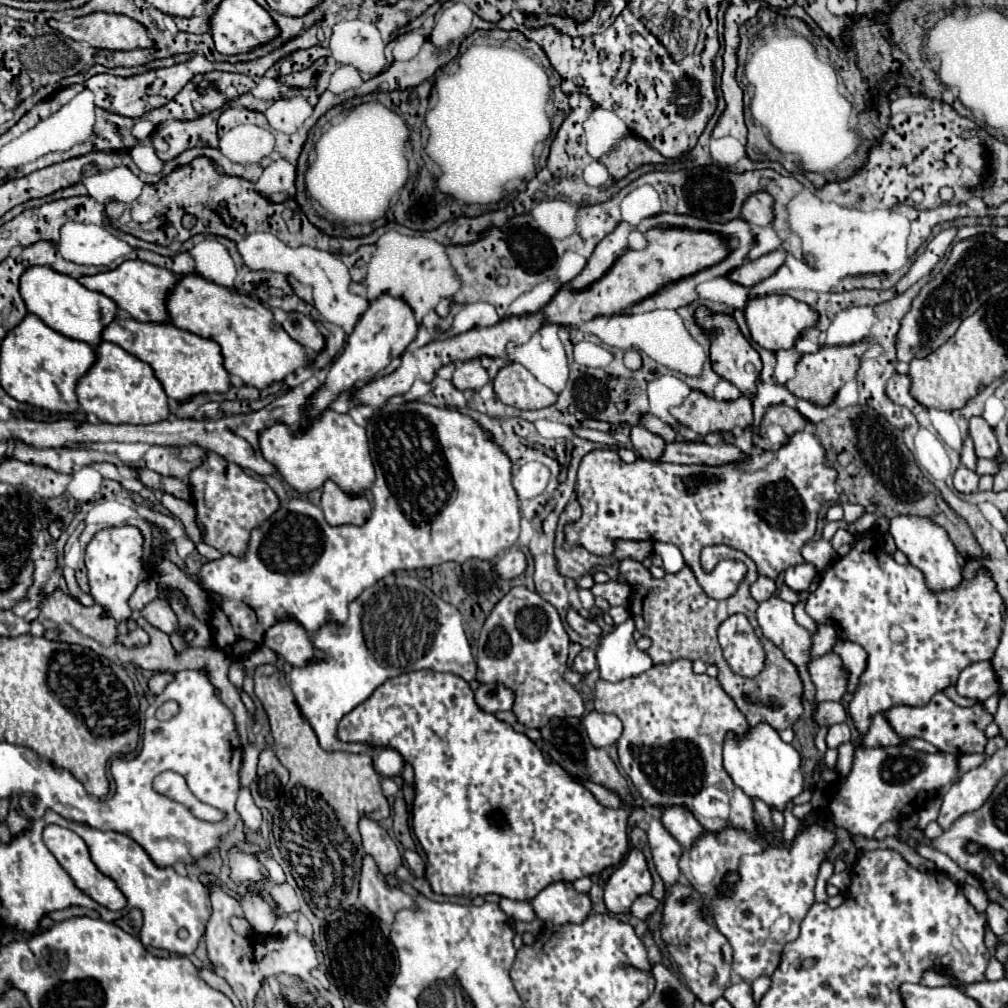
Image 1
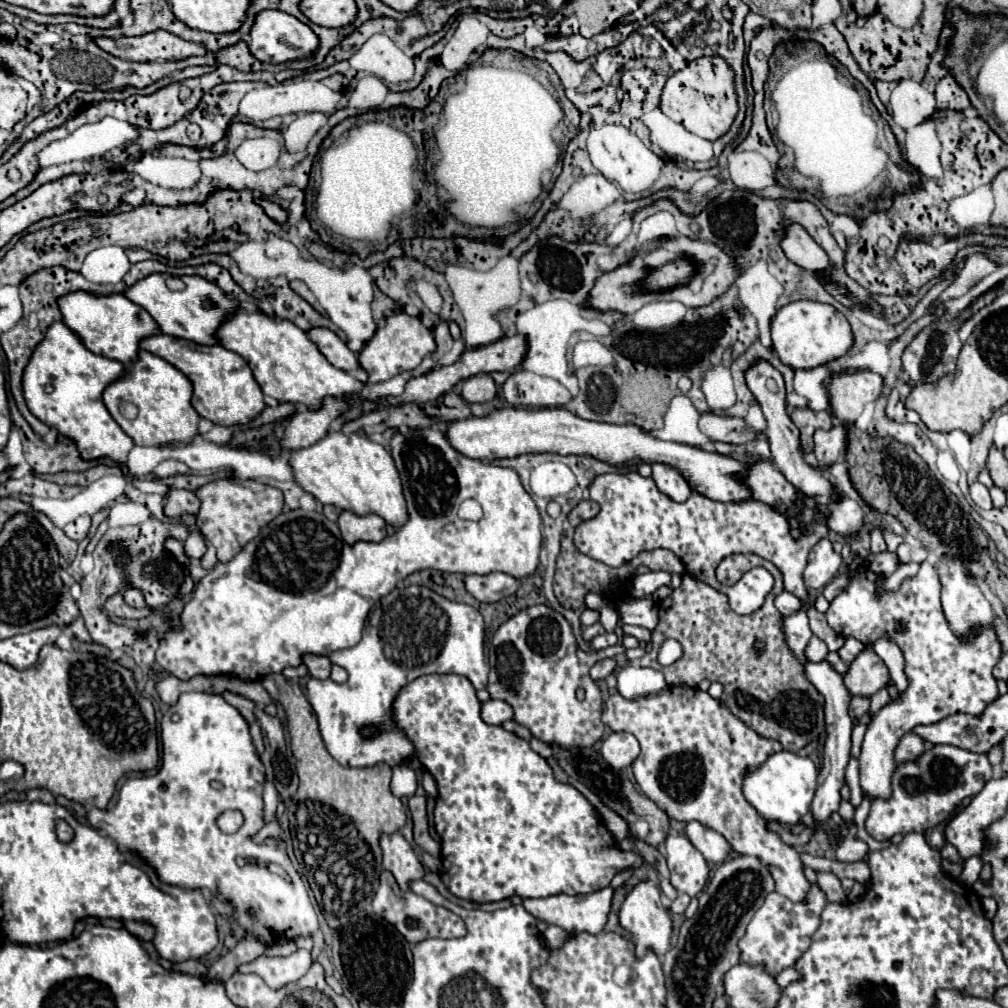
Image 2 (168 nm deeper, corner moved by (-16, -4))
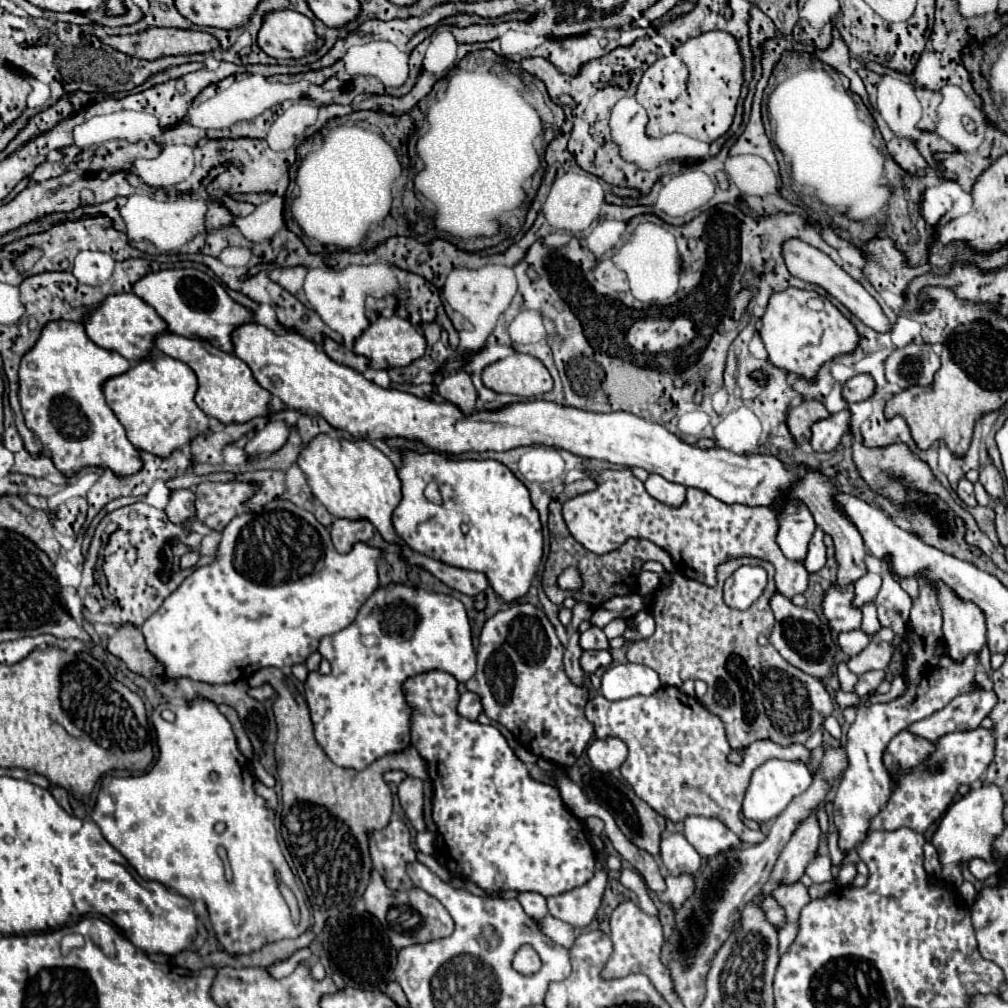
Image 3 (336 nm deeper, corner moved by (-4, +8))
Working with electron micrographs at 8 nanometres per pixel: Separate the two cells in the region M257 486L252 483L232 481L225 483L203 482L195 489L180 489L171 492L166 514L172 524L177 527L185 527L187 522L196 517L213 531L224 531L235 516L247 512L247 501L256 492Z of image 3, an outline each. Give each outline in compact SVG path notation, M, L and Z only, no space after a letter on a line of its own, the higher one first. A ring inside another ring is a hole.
M240 481L198 484L193 489L195 517L213 531L224 531L235 516L247 512L247 501L256 490L256 484Z
M180 489L171 492L166 514L172 524L185 527L196 516L195 492L193 489Z

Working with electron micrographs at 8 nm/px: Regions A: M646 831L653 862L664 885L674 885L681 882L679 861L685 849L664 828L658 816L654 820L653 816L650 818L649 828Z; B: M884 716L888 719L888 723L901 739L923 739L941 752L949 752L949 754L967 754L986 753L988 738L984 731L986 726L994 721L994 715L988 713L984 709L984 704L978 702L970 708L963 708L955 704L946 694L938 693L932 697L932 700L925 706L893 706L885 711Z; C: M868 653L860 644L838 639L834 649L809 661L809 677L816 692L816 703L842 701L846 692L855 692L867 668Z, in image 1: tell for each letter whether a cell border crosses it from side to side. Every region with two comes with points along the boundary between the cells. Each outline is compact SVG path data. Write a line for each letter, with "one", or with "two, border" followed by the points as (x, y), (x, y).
A: one
B: one
C: two, border (832, 651), (839, 656), (848, 672), (847, 691)

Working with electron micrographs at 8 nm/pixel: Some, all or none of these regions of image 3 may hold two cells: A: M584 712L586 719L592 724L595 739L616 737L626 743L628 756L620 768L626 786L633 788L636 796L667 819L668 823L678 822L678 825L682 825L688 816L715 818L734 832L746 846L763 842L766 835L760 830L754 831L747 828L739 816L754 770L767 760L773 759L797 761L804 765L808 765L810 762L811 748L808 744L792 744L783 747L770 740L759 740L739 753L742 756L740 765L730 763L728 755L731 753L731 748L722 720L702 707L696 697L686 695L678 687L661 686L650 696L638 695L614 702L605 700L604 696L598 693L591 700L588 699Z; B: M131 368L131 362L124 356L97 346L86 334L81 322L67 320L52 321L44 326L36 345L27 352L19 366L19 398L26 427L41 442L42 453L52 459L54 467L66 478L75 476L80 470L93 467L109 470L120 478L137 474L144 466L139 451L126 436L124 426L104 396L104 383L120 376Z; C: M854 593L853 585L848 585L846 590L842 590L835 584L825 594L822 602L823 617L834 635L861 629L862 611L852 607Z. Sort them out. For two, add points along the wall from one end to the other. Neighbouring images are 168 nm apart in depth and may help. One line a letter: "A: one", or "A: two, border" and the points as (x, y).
A: one
B: one
C: one

